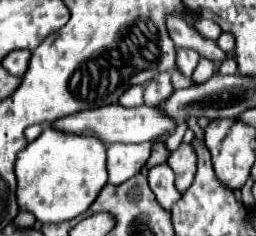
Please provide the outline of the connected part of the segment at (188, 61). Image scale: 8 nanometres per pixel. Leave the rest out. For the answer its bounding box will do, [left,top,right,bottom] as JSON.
[175,50,201,78]

